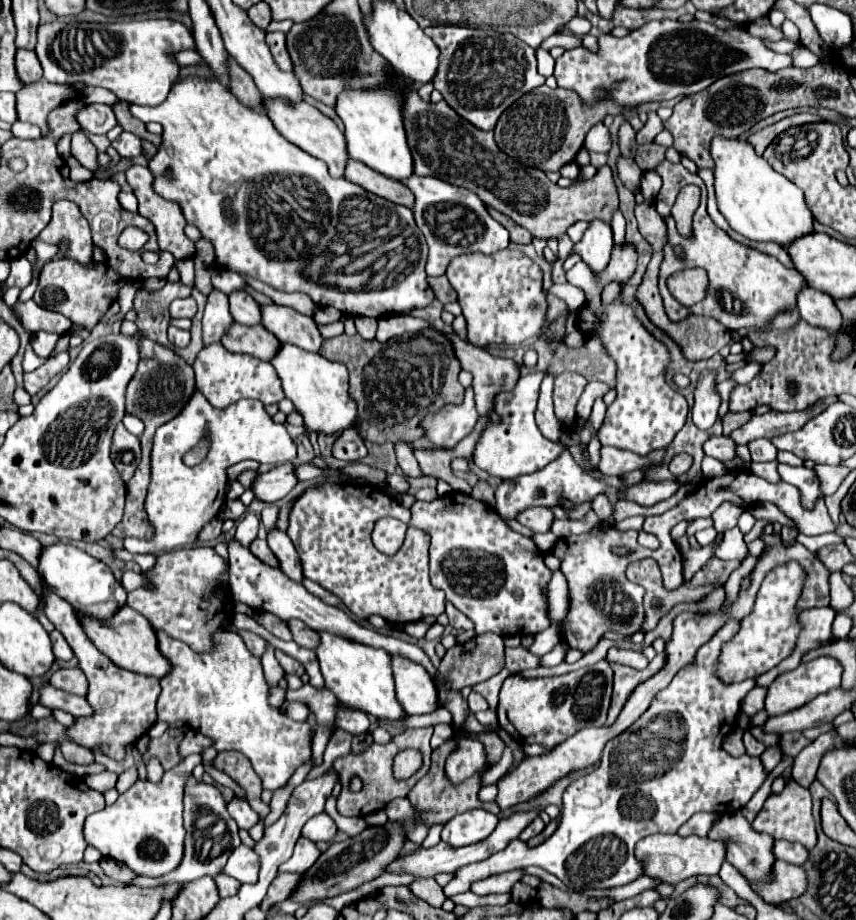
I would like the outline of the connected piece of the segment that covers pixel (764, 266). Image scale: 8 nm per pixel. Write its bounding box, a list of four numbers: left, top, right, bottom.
[654,160,806,330]

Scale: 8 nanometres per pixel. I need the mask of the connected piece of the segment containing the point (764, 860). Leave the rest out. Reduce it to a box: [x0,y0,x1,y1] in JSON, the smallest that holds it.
[708,812,776,884]

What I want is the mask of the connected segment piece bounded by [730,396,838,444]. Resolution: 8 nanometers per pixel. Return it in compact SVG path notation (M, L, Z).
M836 396L824 398L820 402L816 402L812 408L806 408L802 412L768 412L762 416L754 416L748 424L744 424L742 428L738 428L736 432L732 432L732 440L736 444L748 444L756 438L772 438L772 436L780 436L786 432L796 432L800 430L810 418L814 418L816 414L820 414L828 404L836 402Z

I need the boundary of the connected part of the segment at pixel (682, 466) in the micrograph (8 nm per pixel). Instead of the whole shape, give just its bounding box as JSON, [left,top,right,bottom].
[670,454,692,476]

